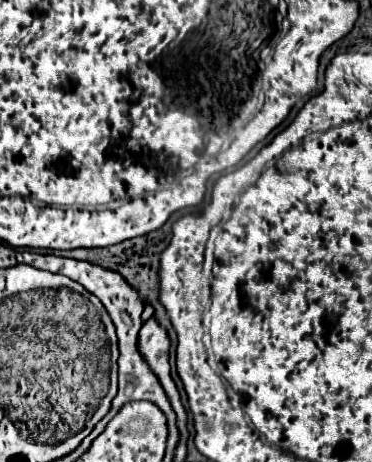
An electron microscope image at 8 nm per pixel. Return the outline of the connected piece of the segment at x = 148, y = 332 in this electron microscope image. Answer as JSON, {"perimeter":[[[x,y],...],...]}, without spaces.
{"perimeter":[[[149,317],[143,323],[143,329],[139,331],[139,351],[143,351],[143,357],[147,359],[147,363],[151,363],[151,369],[155,371],[155,375],[159,375],[159,379],[163,379],[163,387],[165,387],[167,395],[171,395],[171,405],[175,407],[175,413],[177,413],[177,427],[179,427],[181,435],[189,439],[189,429],[187,429],[189,415],[181,403],[177,385],[171,379],[169,347],[171,347],[169,333],[165,331],[165,327],[161,327],[157,323],[155,317]]]}

